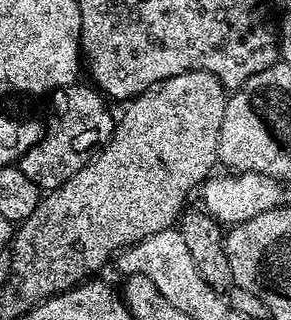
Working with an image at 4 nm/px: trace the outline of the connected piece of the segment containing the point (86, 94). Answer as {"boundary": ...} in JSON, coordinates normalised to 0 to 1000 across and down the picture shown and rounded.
{"boundary":[[[254,263],[192,284],[196,359],[172,394],[151,397],[137,438],[65,497],[65,544],[76,559],[144,581],[165,600],[203,588],[271,525],[296,519],[347,459],[375,444],[395,391],[395,356],[375,347],[378,322],[357,294],[316,266]]]}

